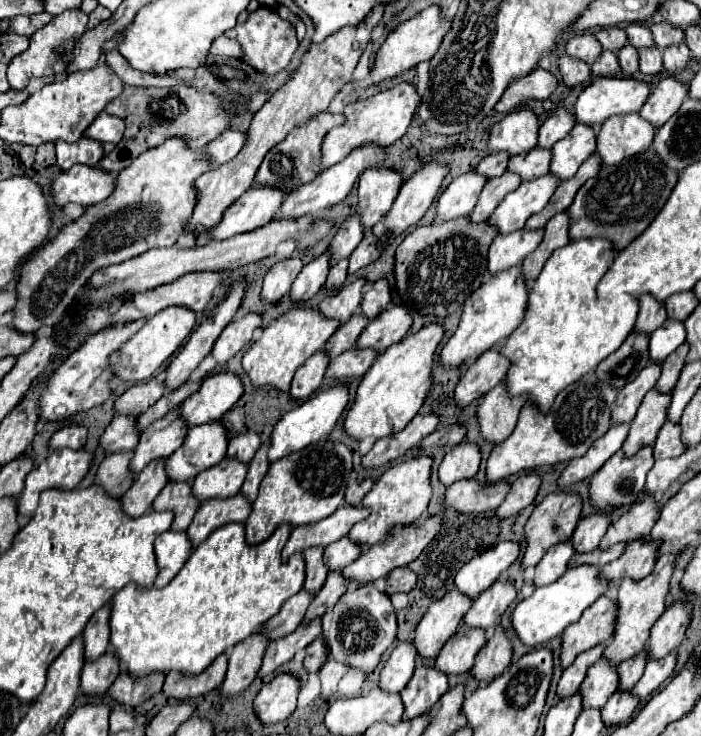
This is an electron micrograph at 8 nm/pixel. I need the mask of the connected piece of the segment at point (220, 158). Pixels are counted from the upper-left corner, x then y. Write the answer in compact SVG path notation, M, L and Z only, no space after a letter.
M229 129L227 133L219 135L217 139L213 139L207 145L207 155L211 157L211 161L215 165L227 163L231 161L245 145L247 141L247 131L239 131L239 129Z

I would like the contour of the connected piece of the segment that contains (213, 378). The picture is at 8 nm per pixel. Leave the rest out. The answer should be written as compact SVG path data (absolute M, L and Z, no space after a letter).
M227 371L213 373L203 379L199 391L179 405L179 419L183 419L189 429L201 423L217 423L223 413L235 405L241 393L243 385L237 375Z

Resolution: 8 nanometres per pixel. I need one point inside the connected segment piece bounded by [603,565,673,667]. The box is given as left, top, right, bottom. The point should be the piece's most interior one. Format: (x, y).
(640, 603)

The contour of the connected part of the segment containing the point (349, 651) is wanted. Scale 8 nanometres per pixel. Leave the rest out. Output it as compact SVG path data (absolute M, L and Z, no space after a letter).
M373 585L349 589L337 601L337 605L321 617L321 623L321 635L325 639L325 645L329 647L329 655L335 657L335 661L359 669L365 675L369 675L379 665L381 655L397 637L397 619L393 605L389 597L377 591Z

